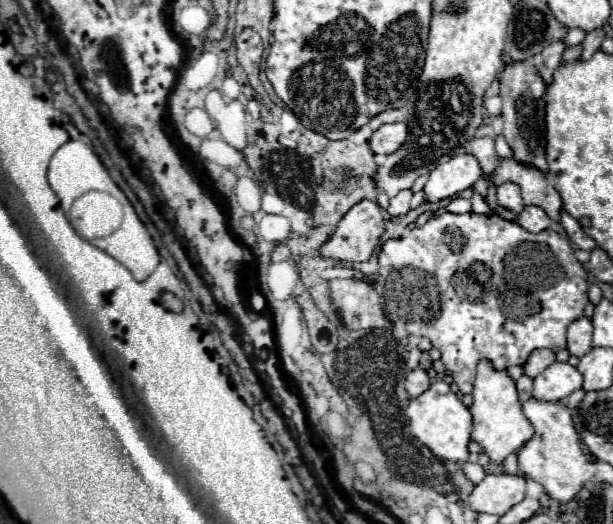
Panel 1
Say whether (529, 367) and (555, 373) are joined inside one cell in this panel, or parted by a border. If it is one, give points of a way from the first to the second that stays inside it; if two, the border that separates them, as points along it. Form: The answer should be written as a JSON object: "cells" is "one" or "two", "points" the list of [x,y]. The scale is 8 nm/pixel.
{"cells":"two","points":[[534,379],[536,378],[536,376],[539,376],[548,366],[550,366],[550,364],[553,364],[556,361]]}

